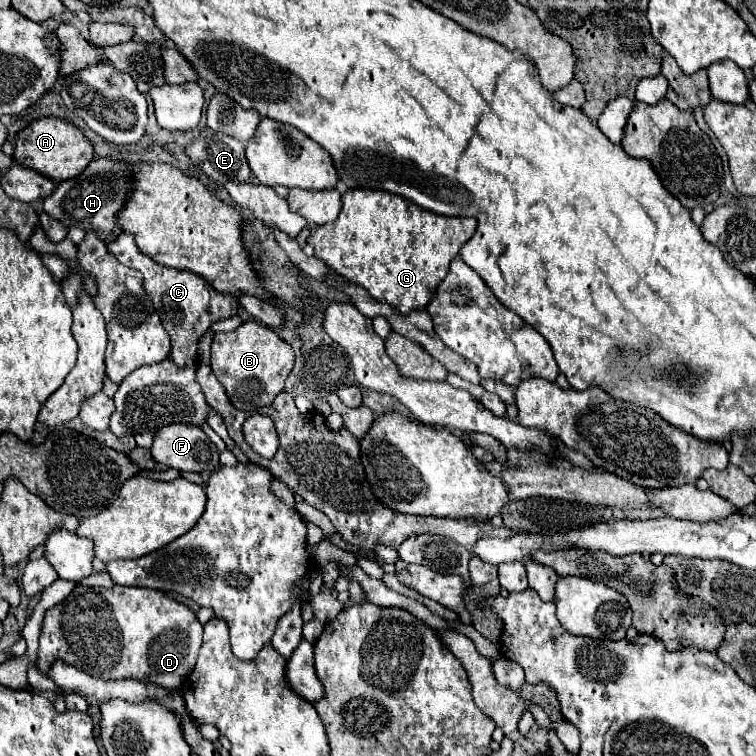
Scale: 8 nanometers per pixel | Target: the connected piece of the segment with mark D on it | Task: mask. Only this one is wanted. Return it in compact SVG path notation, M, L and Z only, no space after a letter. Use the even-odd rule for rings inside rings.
M77 584L73 592L49 608L45 612L43 630L39 638L39 658L37 668L47 674L49 664L53 660L65 660L65 664L71 664L75 668L81 668L91 674L91 668L95 674L99 674L105 680L121 680L121 678L135 678L141 682L155 682L165 688L179 688L189 674L193 672L193 666L197 662L197 654L201 648L201 634L203 626L199 624L197 616L181 602L165 596L159 590L149 588L129 588L129 586L113 586L113 588L87 588ZM97 610L109 612L103 616L103 624L99 624Z

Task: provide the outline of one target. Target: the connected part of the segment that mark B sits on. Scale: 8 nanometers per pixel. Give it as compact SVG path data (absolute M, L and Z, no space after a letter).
M247 320L233 332L215 332L213 336L211 370L237 410L249 412L273 404L273 398L283 390L293 370L293 358L293 348L257 320Z

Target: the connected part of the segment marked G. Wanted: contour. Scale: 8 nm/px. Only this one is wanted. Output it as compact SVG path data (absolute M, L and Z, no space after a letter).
M347 190L341 196L343 208L335 222L317 226L311 230L309 242L315 248L315 256L329 268L341 274L351 284L365 288L375 300L381 300L399 312L423 310L437 292L437 286L445 280L451 260L459 256L459 248L475 234L477 218L447 218L411 204L407 198L385 190Z

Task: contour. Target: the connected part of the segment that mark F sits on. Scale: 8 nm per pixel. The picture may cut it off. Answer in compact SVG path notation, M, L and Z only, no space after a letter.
M171 424L157 430L151 446L151 456L157 464L189 470L213 472L219 468L219 450L197 426Z

